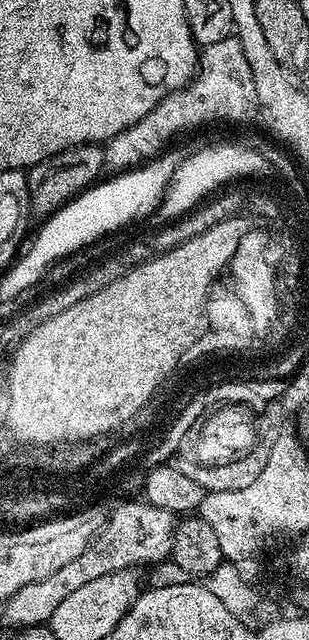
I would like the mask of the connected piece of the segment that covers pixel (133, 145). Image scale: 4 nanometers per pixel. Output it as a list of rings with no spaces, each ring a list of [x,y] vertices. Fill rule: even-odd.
[[[236,36],[223,43],[204,46],[199,57],[199,72],[184,89],[169,93],[155,108],[131,127],[124,129],[104,146],[105,164],[113,171],[126,171],[154,161],[184,129],[197,129],[208,121],[249,121],[258,116],[255,78],[243,47]]]

